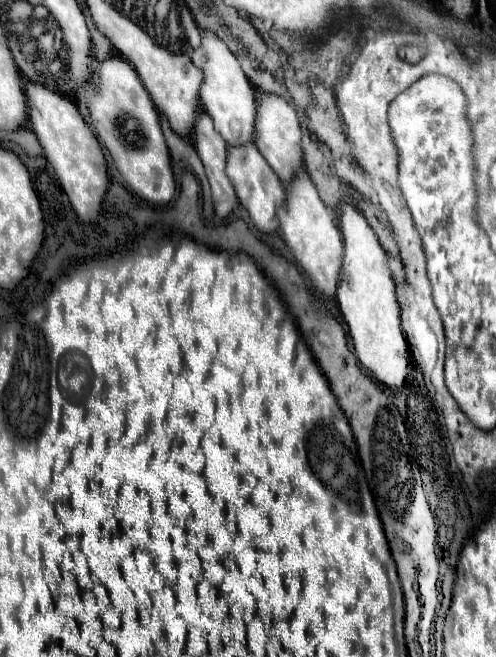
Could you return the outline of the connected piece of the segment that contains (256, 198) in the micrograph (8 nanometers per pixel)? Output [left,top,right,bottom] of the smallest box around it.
[226,145,286,233]

